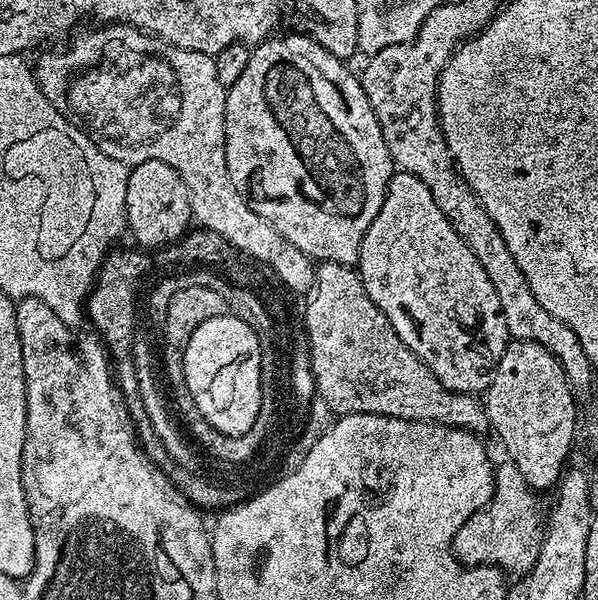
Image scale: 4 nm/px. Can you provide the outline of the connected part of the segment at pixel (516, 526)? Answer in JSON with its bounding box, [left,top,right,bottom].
[452,462,546,578]

